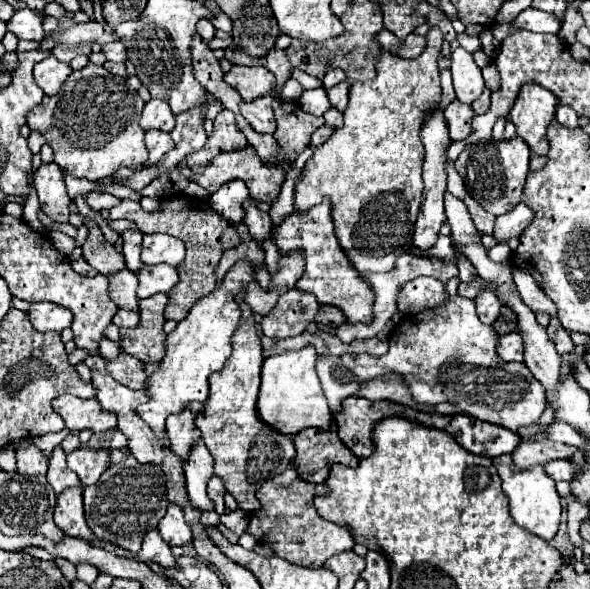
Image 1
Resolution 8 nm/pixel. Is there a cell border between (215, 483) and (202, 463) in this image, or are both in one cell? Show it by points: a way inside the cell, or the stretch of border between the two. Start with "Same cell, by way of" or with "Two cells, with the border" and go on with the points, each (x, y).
Two cells, with the border (214, 475), (211, 478), (211, 480), (209, 480), (206, 489), (209, 498), (214, 502), (214, 510)

